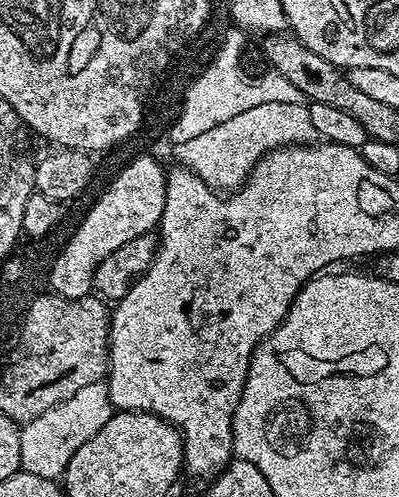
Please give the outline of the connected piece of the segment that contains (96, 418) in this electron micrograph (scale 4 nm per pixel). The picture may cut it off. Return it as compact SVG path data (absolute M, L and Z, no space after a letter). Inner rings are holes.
M90 383L90 387L82 387L78 395L50 407L50 411L42 411L42 415L32 421L23 422L20 431L21 470L43 477L59 478L70 463L74 451L78 451L78 447L82 447L86 439L98 435L98 431L102 431L102 427L106 427L106 423L112 418L113 412L107 384Z

